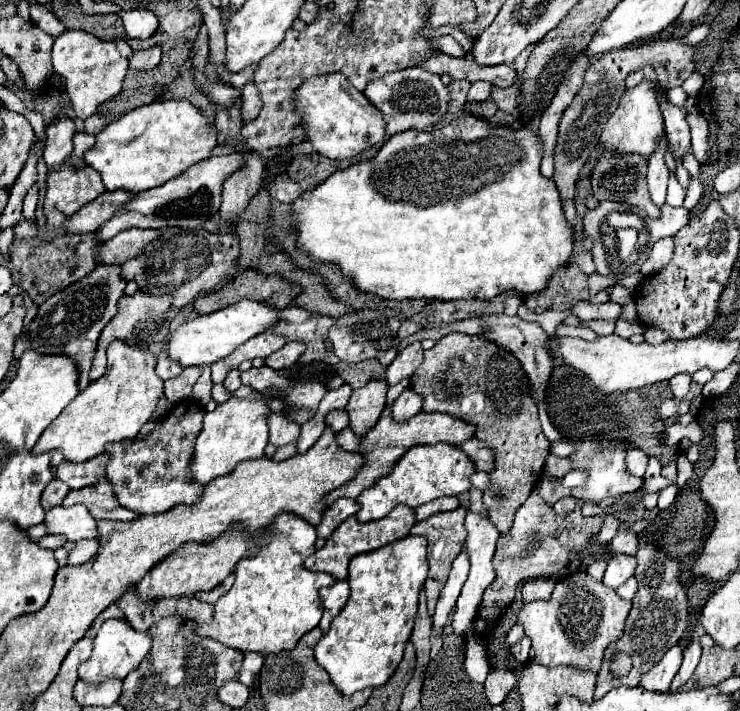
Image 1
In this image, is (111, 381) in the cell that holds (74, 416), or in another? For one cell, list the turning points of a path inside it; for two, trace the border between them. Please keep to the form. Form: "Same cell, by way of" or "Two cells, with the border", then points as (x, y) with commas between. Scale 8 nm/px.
Same cell, by way of (85, 419)

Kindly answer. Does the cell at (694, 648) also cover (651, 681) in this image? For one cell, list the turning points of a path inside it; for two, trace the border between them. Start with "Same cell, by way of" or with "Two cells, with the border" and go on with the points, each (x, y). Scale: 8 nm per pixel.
Two cells, with the border (669, 691), (671, 683), (673, 682), (675, 675), (679, 672), (680, 666), (682, 665), (685, 647)

